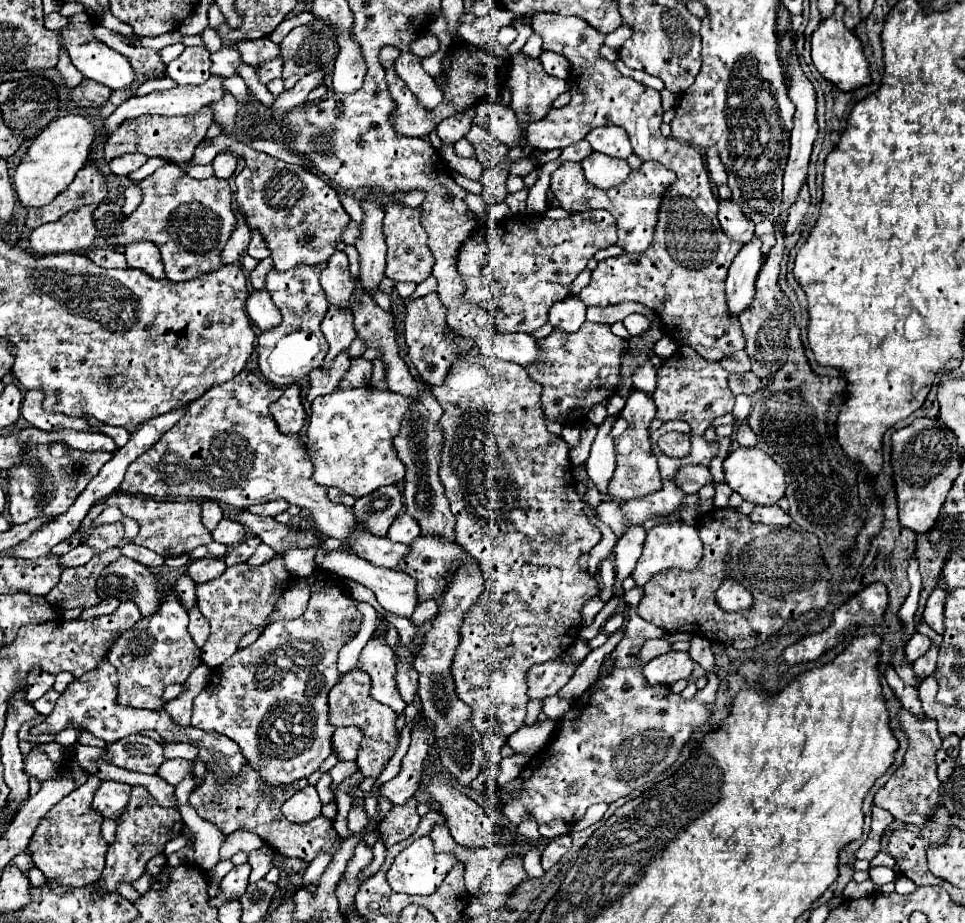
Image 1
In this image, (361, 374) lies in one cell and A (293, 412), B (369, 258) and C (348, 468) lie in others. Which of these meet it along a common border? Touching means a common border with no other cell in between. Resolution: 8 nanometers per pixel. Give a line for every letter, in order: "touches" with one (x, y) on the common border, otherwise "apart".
A: apart
B: apart
C: touches (354, 387)

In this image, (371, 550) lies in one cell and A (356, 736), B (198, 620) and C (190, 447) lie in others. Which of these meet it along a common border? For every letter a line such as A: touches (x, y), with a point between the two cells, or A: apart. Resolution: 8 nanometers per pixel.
A: apart
B: apart
C: touches (349, 539)

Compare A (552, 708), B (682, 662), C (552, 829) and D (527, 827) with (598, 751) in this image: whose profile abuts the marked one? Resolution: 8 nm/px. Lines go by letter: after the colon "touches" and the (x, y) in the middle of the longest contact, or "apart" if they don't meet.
A: touches (565, 711)
B: touches (650, 682)
C: touches (556, 819)
D: touches (531, 816)

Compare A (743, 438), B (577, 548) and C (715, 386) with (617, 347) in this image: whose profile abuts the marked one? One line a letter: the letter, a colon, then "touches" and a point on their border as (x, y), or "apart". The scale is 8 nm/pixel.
A: apart
B: touches (541, 393)
C: apart

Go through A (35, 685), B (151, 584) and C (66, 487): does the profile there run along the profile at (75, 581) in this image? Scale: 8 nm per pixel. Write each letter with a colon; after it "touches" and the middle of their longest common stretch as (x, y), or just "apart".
A: apart
B: touches (113, 561)
C: apart

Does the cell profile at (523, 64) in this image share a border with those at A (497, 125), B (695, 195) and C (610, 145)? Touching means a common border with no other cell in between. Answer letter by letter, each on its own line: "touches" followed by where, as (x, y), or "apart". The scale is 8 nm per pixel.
A: touches (516, 115)
B: touches (538, 118)
C: apart

